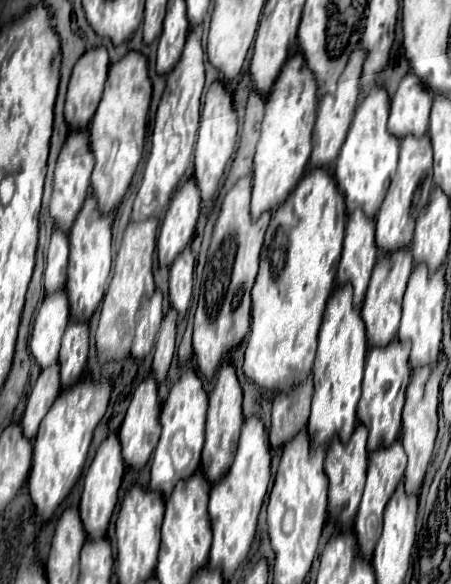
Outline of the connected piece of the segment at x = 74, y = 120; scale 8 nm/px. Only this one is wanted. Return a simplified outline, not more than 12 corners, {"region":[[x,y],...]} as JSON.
{"region":[[105,47],[75,63],[65,119],[85,129],[109,71]]}

